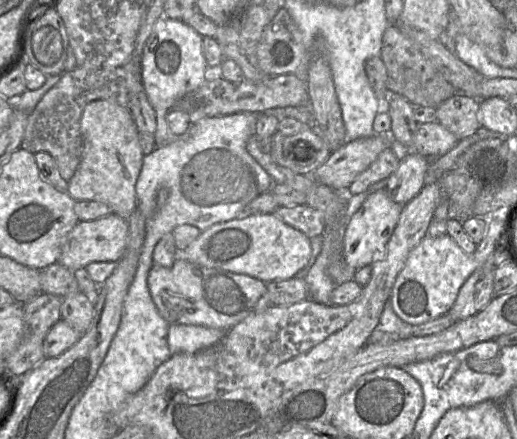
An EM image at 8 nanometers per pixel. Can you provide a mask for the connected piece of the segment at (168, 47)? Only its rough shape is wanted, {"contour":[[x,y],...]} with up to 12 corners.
{"contour":[[159,18],[141,59],[156,147],[178,138],[167,115],[206,81],[203,36]]}

